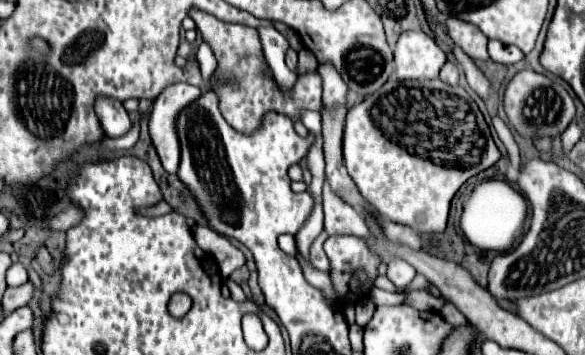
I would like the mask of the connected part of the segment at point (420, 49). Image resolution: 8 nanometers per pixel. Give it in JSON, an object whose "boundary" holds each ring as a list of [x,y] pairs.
{"boundary":[[[406,31],[394,47],[398,79],[436,79],[444,63],[444,51],[424,31]]]}

